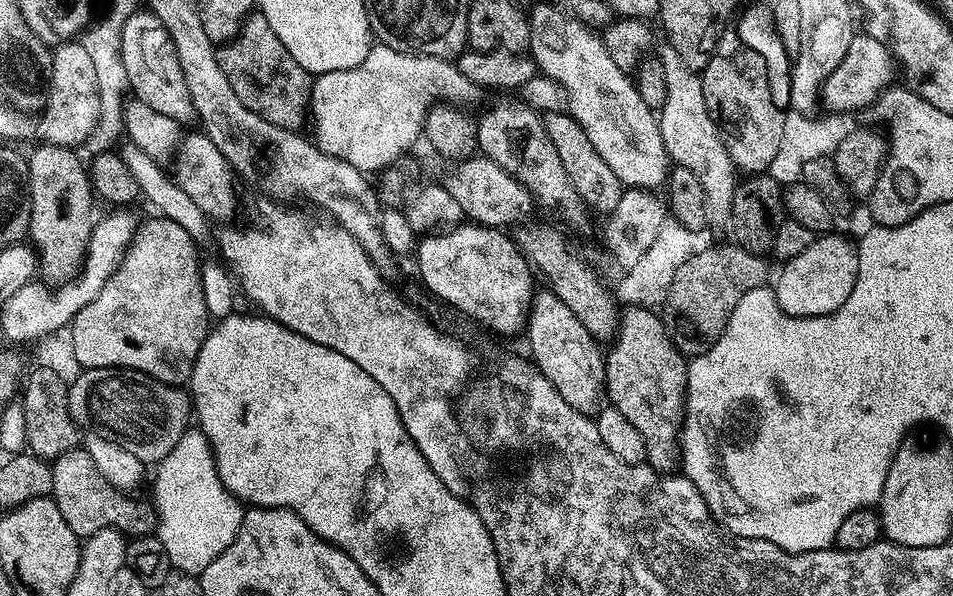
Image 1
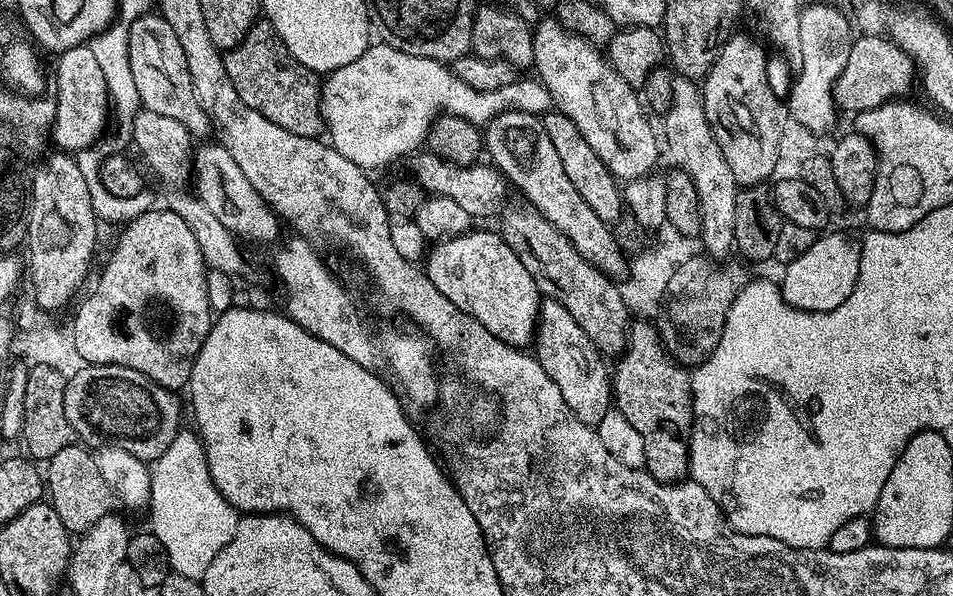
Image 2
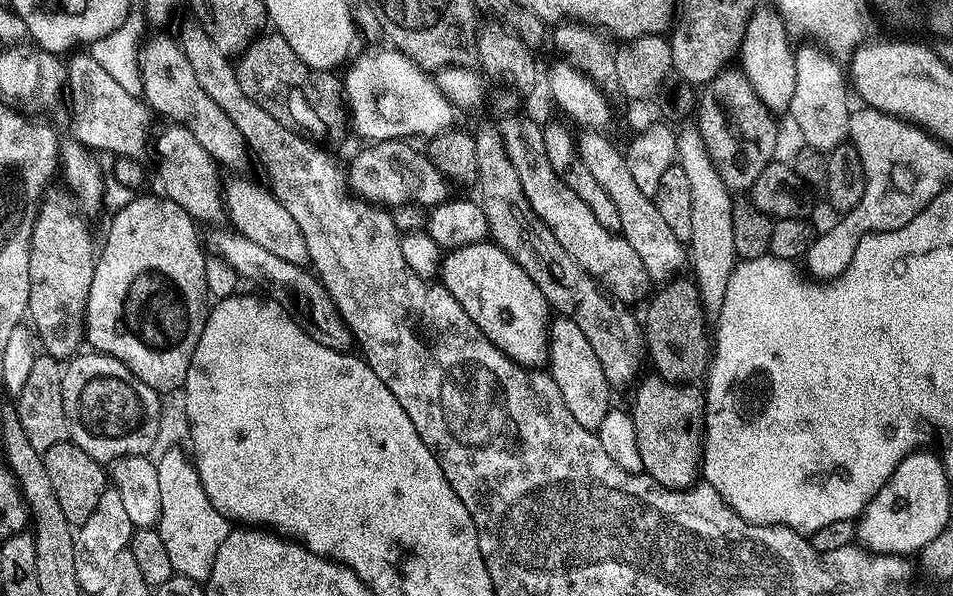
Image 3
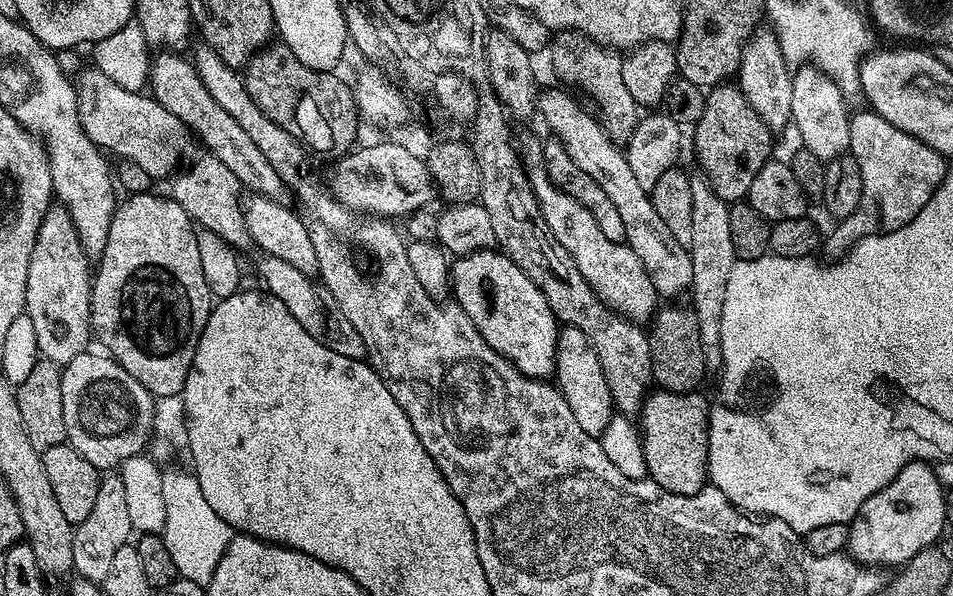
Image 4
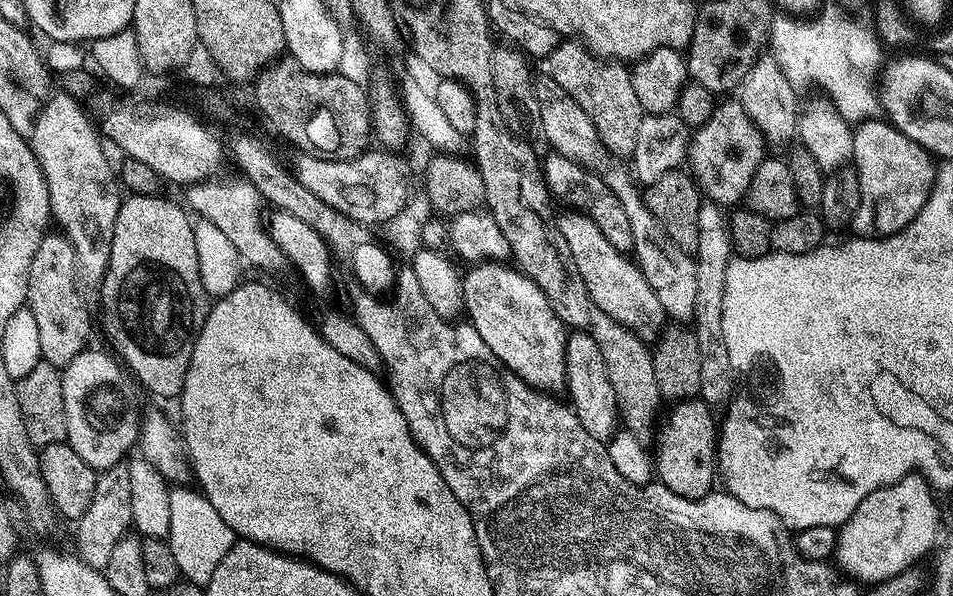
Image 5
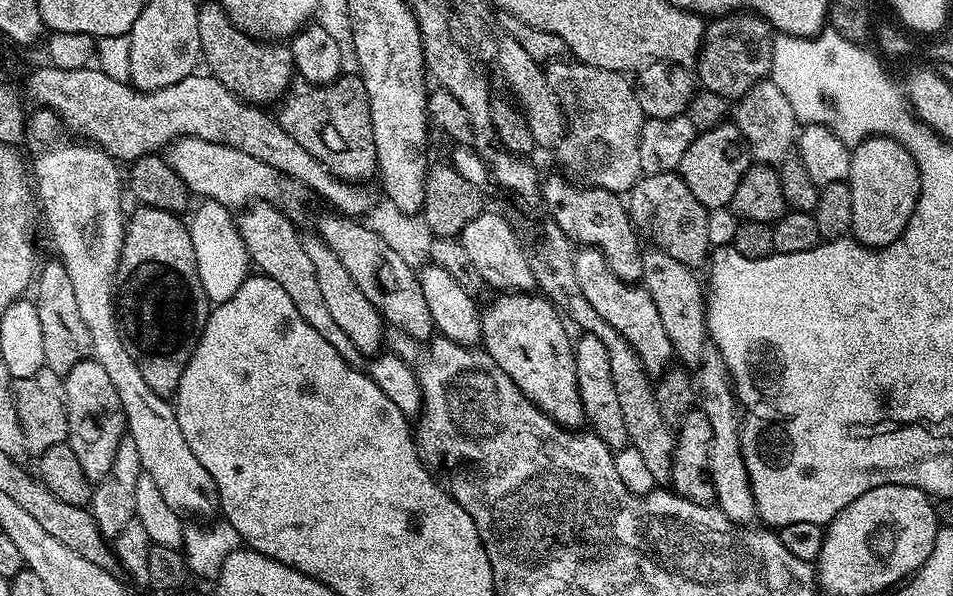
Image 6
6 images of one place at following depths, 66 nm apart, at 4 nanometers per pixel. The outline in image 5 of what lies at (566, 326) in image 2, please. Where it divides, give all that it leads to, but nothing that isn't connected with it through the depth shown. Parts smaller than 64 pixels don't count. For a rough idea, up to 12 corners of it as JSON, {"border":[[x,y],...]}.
{"border":[[566,342],[566,396],[582,430],[607,442],[620,411],[598,342]]}

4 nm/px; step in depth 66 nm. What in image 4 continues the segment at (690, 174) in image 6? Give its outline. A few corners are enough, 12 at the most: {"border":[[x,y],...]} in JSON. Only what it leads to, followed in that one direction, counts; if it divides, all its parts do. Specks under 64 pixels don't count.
{"border":[[735,83],[694,125],[699,171],[740,202],[772,156],[773,129]]}

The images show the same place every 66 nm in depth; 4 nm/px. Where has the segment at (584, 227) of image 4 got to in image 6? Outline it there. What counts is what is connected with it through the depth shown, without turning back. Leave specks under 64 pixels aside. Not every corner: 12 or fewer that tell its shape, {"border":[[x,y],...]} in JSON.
{"border":[[577,247],[586,302],[658,378],[674,360],[654,298]]}

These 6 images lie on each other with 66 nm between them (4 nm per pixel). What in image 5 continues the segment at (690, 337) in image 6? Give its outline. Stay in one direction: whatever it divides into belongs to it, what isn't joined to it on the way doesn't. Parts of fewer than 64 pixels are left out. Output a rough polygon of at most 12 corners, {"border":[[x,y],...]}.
{"border":[[627,167],[602,179],[630,218],[636,265],[665,317],[691,322],[695,259],[650,214]]}

